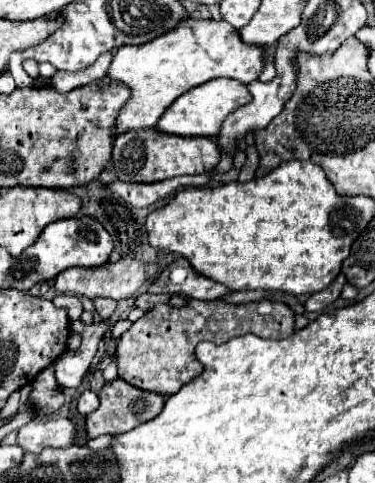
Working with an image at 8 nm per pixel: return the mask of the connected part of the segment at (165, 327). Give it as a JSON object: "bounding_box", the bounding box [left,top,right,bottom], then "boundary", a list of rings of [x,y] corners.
{"bounding_box":[116,297,294,395],"boundary":[[[186,297],[184,307],[158,303],[142,319],[132,323],[132,327],[120,337],[116,347],[118,375],[140,389],[172,395],[198,377],[200,371],[204,371],[202,363],[194,355],[194,349],[200,341],[220,345],[246,333],[254,333],[264,339],[290,337],[294,333],[294,311],[280,301],[274,303],[270,315],[260,315],[258,303],[234,305],[226,301],[198,301],[192,297]]]}

